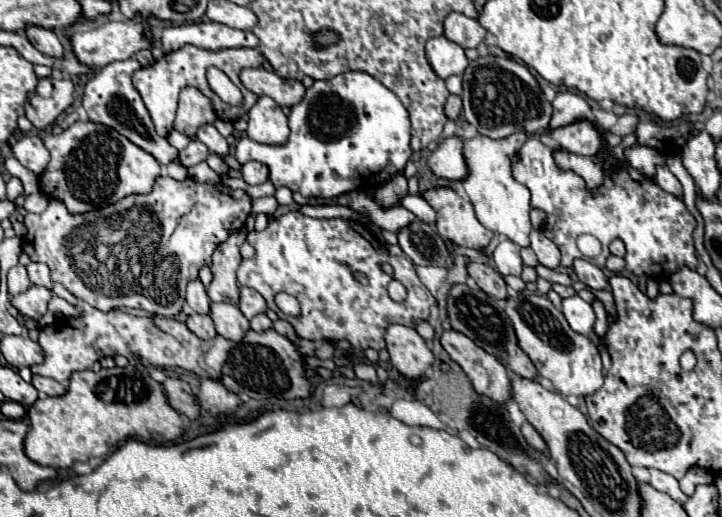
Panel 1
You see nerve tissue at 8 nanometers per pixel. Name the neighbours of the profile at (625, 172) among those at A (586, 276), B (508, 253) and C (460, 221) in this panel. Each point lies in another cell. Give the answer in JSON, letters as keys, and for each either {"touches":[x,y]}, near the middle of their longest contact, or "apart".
{"A":{"touches":[595,264]},"B":"apart","C":"apart"}

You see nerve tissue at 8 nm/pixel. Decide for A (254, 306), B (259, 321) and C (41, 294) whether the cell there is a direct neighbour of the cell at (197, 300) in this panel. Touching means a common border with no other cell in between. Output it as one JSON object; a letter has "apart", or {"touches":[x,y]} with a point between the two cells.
{"A":"apart","B":"apart","C":"apart"}

